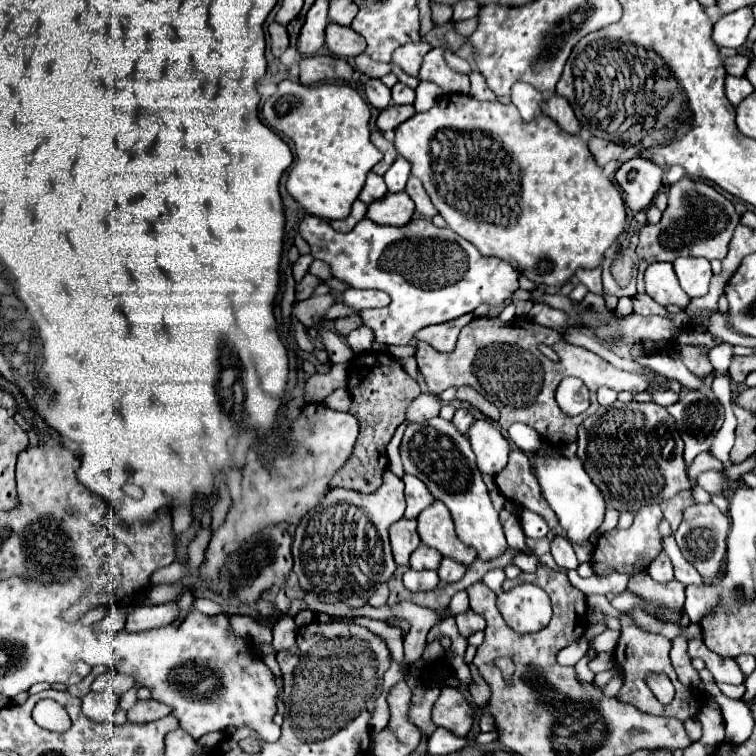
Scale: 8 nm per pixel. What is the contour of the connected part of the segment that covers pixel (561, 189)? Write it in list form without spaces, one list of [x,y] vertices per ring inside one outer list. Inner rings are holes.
[[[452,93],[430,111],[404,121],[396,129],[394,145],[412,163],[412,175],[424,183],[434,207],[454,233],[470,241],[482,255],[512,263],[534,283],[562,285],[578,267],[602,265],[604,251],[624,231],[626,209],[618,187],[592,159],[586,141],[562,131],[544,113],[526,123],[512,103],[478,101]]]

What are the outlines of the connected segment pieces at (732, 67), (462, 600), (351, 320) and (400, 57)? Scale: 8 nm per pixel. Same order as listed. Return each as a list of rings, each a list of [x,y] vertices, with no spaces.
[[[734,55],[734,57],[726,57],[724,59],[724,69],[728,75],[734,75],[734,77],[742,77],[746,67],[748,67],[748,57],[744,55]]]
[[[466,591],[457,592],[451,599],[450,602],[451,616],[455,617],[457,614],[467,611],[469,606],[469,598]]]
[[[352,313],[352,315],[348,315],[348,317],[340,317],[340,319],[334,321],[334,329],[336,329],[336,333],[342,335],[342,337],[346,337],[350,331],[358,329],[360,325],[362,325],[362,323],[360,323],[360,319],[358,319],[358,313]]]
[[[422,39],[418,43],[408,43],[404,47],[398,47],[392,55],[392,63],[402,67],[408,75],[416,77],[418,71],[420,71],[420,65],[422,65],[422,59],[424,55],[430,51],[432,47]]]

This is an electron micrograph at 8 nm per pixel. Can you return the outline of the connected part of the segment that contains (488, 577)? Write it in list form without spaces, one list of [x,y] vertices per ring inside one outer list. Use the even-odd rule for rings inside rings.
[[[492,569],[492,571],[488,571],[486,575],[484,575],[484,583],[492,589],[492,591],[500,591],[502,589],[502,583],[504,583],[504,571],[502,569]]]

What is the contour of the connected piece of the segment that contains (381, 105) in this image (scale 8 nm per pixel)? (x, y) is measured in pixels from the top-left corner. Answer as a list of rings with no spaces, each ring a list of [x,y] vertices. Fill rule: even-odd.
[[[370,79],[364,85],[364,93],[370,105],[374,105],[376,109],[386,109],[388,105],[392,105],[392,97],[390,97],[390,89],[380,81],[380,79]]]

